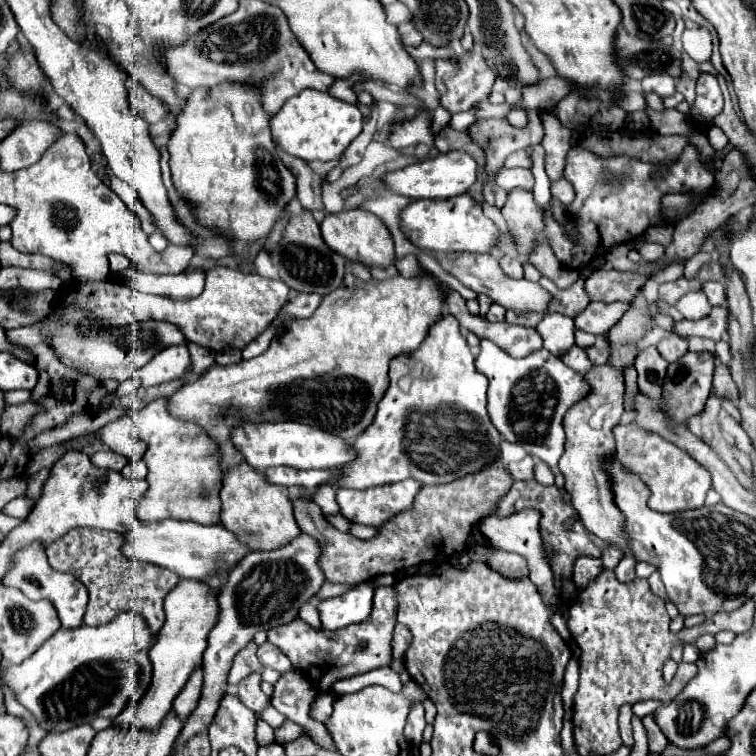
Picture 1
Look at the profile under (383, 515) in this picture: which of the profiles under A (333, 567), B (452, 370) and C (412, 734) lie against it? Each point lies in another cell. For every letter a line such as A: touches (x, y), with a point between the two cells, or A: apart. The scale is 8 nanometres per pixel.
A: touches (403, 511)
B: touches (381, 484)
C: apart

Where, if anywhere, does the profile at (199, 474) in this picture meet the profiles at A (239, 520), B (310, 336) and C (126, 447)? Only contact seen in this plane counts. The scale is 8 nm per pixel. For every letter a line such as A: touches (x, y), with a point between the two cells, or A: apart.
A: touches (219, 496)
B: touches (202, 427)
C: touches (139, 436)

